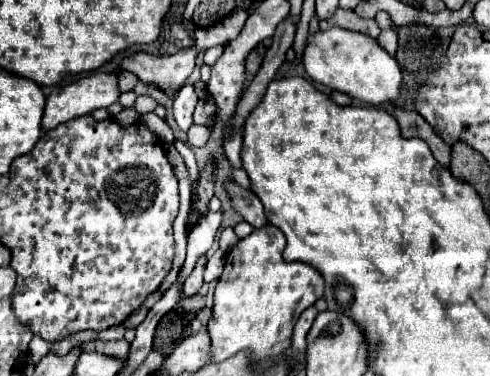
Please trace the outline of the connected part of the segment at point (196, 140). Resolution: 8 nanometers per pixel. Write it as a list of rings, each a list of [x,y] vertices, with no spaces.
[[[192,124],[190,130],[188,130],[188,144],[192,146],[204,146],[210,138],[212,130],[208,126],[198,126],[198,124]]]

